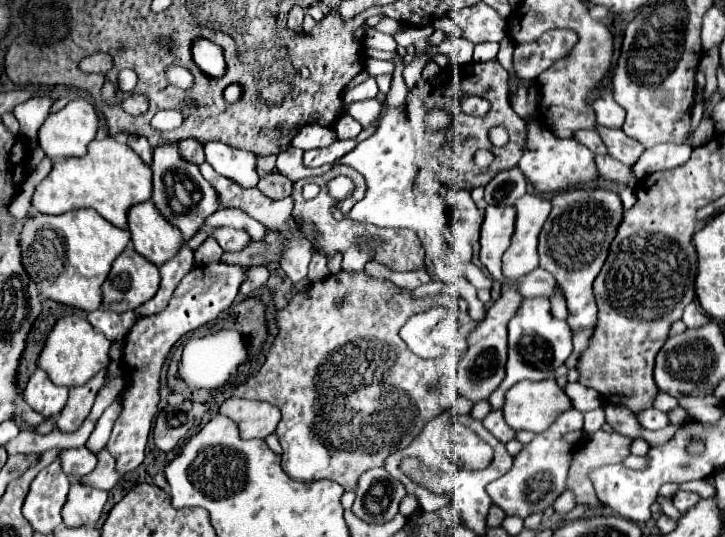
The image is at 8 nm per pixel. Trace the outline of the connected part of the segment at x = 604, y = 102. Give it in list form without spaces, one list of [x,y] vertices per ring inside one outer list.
[[[606,89],[598,99],[592,101],[592,107],[596,111],[596,119],[602,127],[608,129],[622,129],[624,123],[624,111],[622,107],[612,99],[610,89]]]

